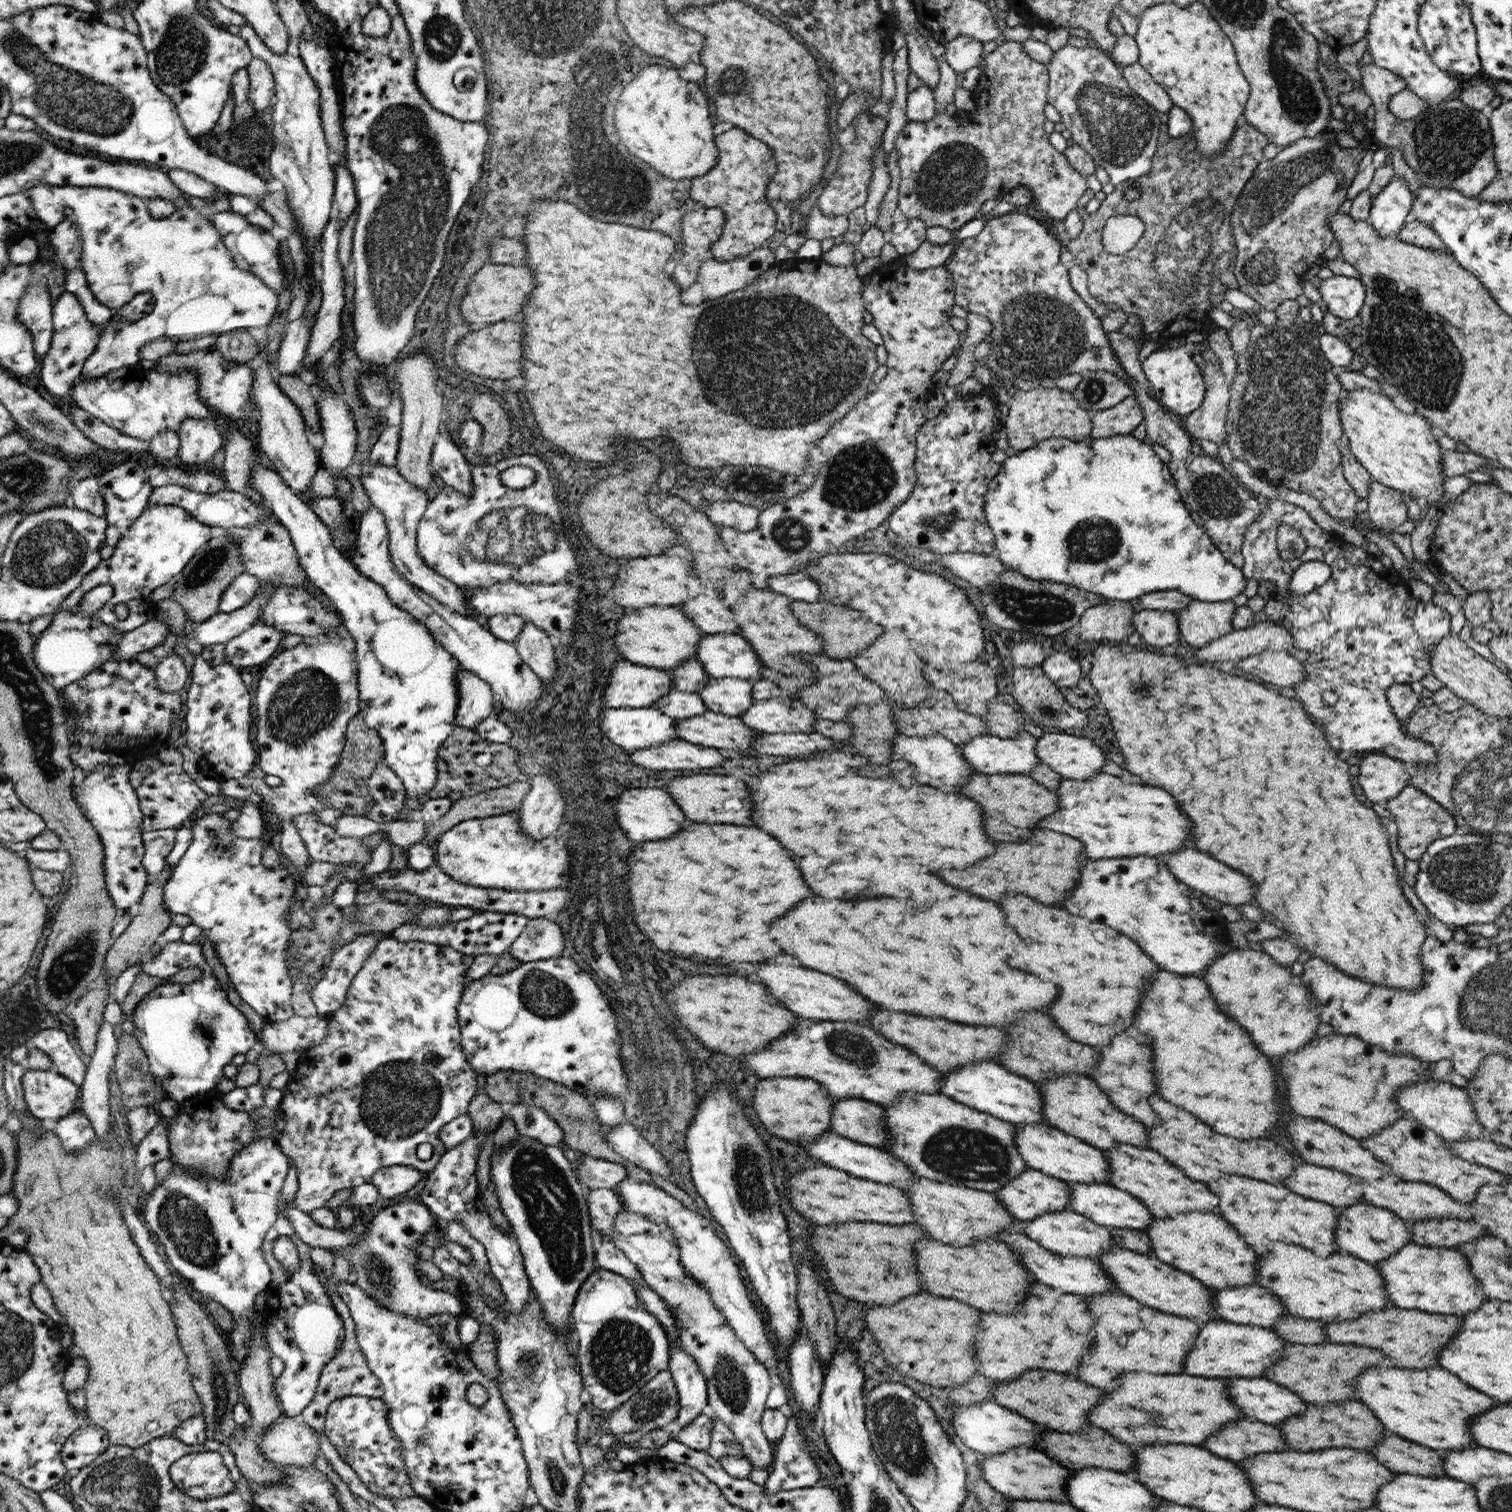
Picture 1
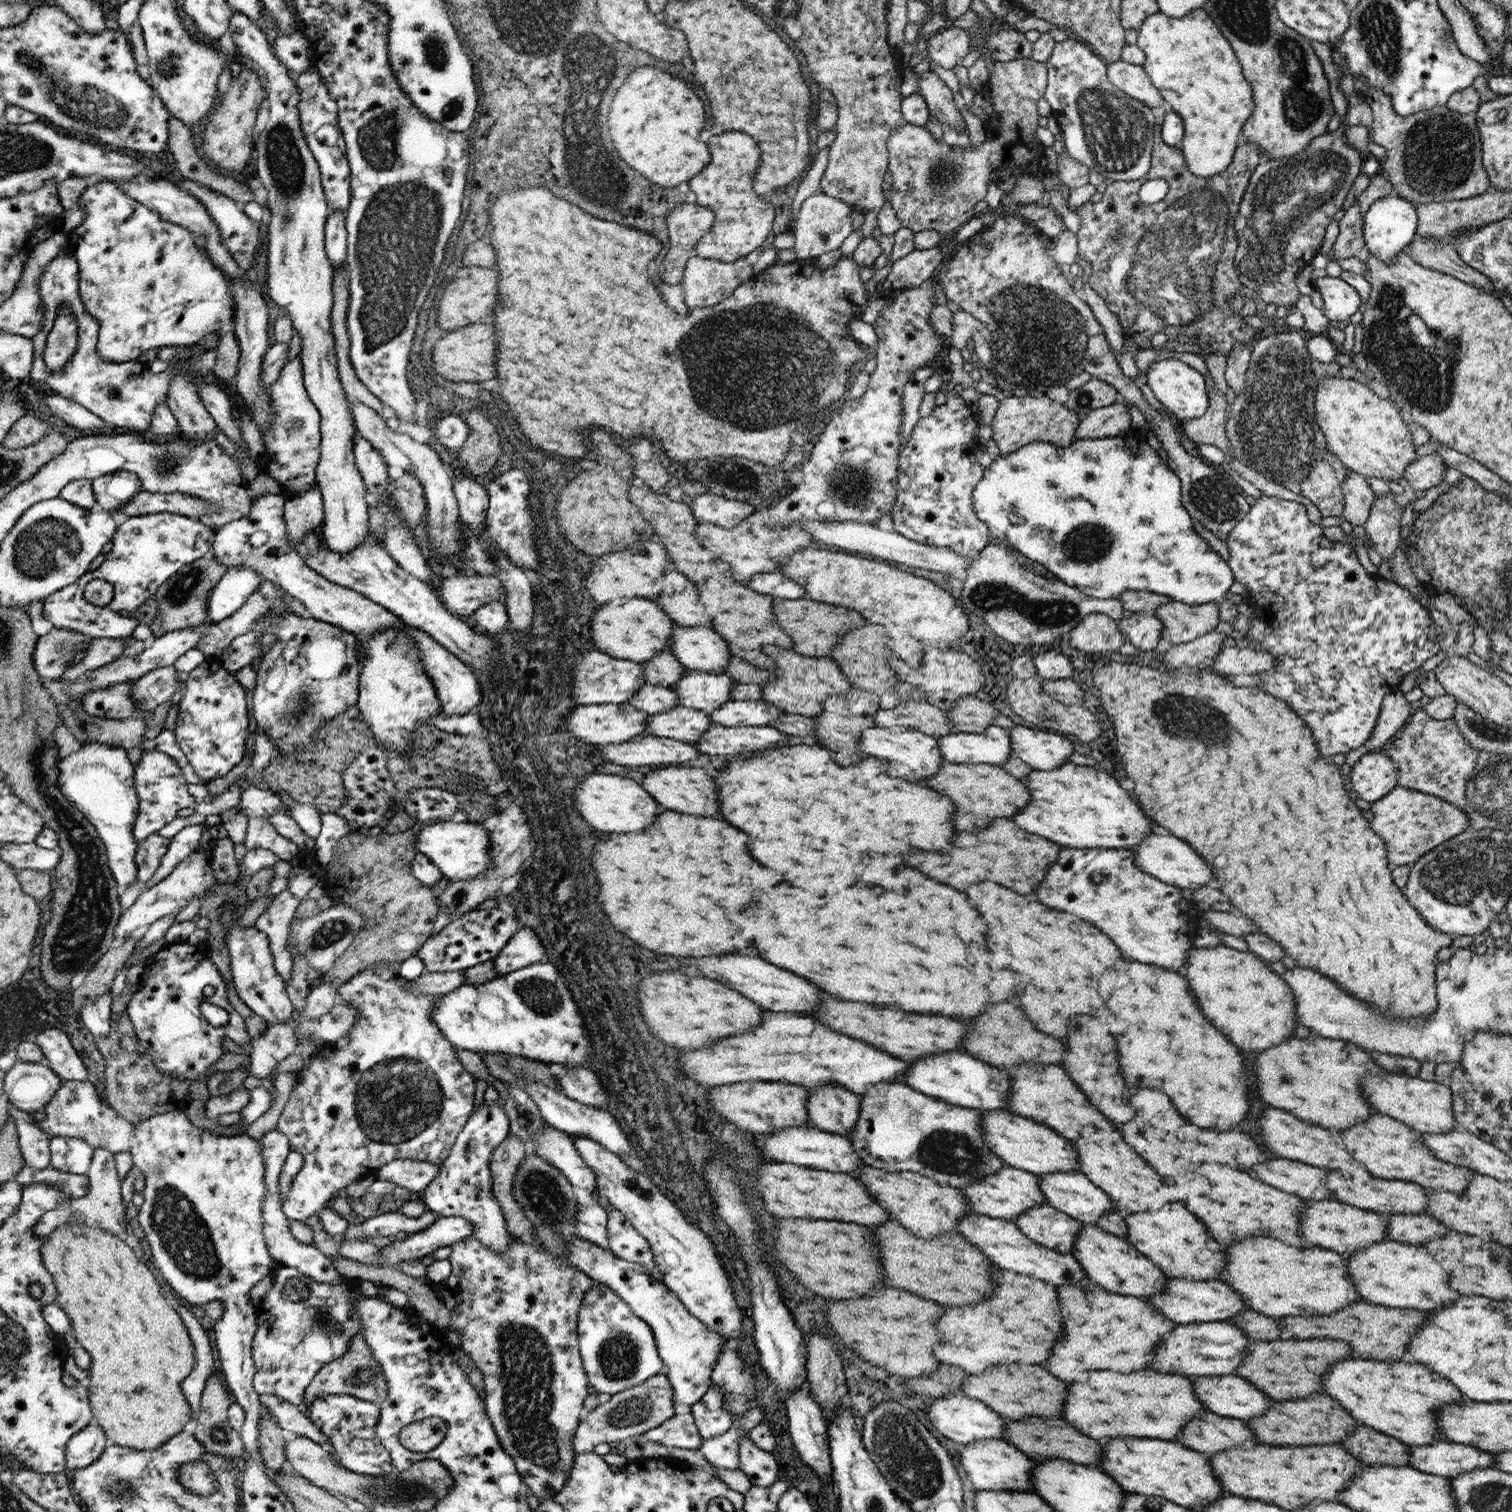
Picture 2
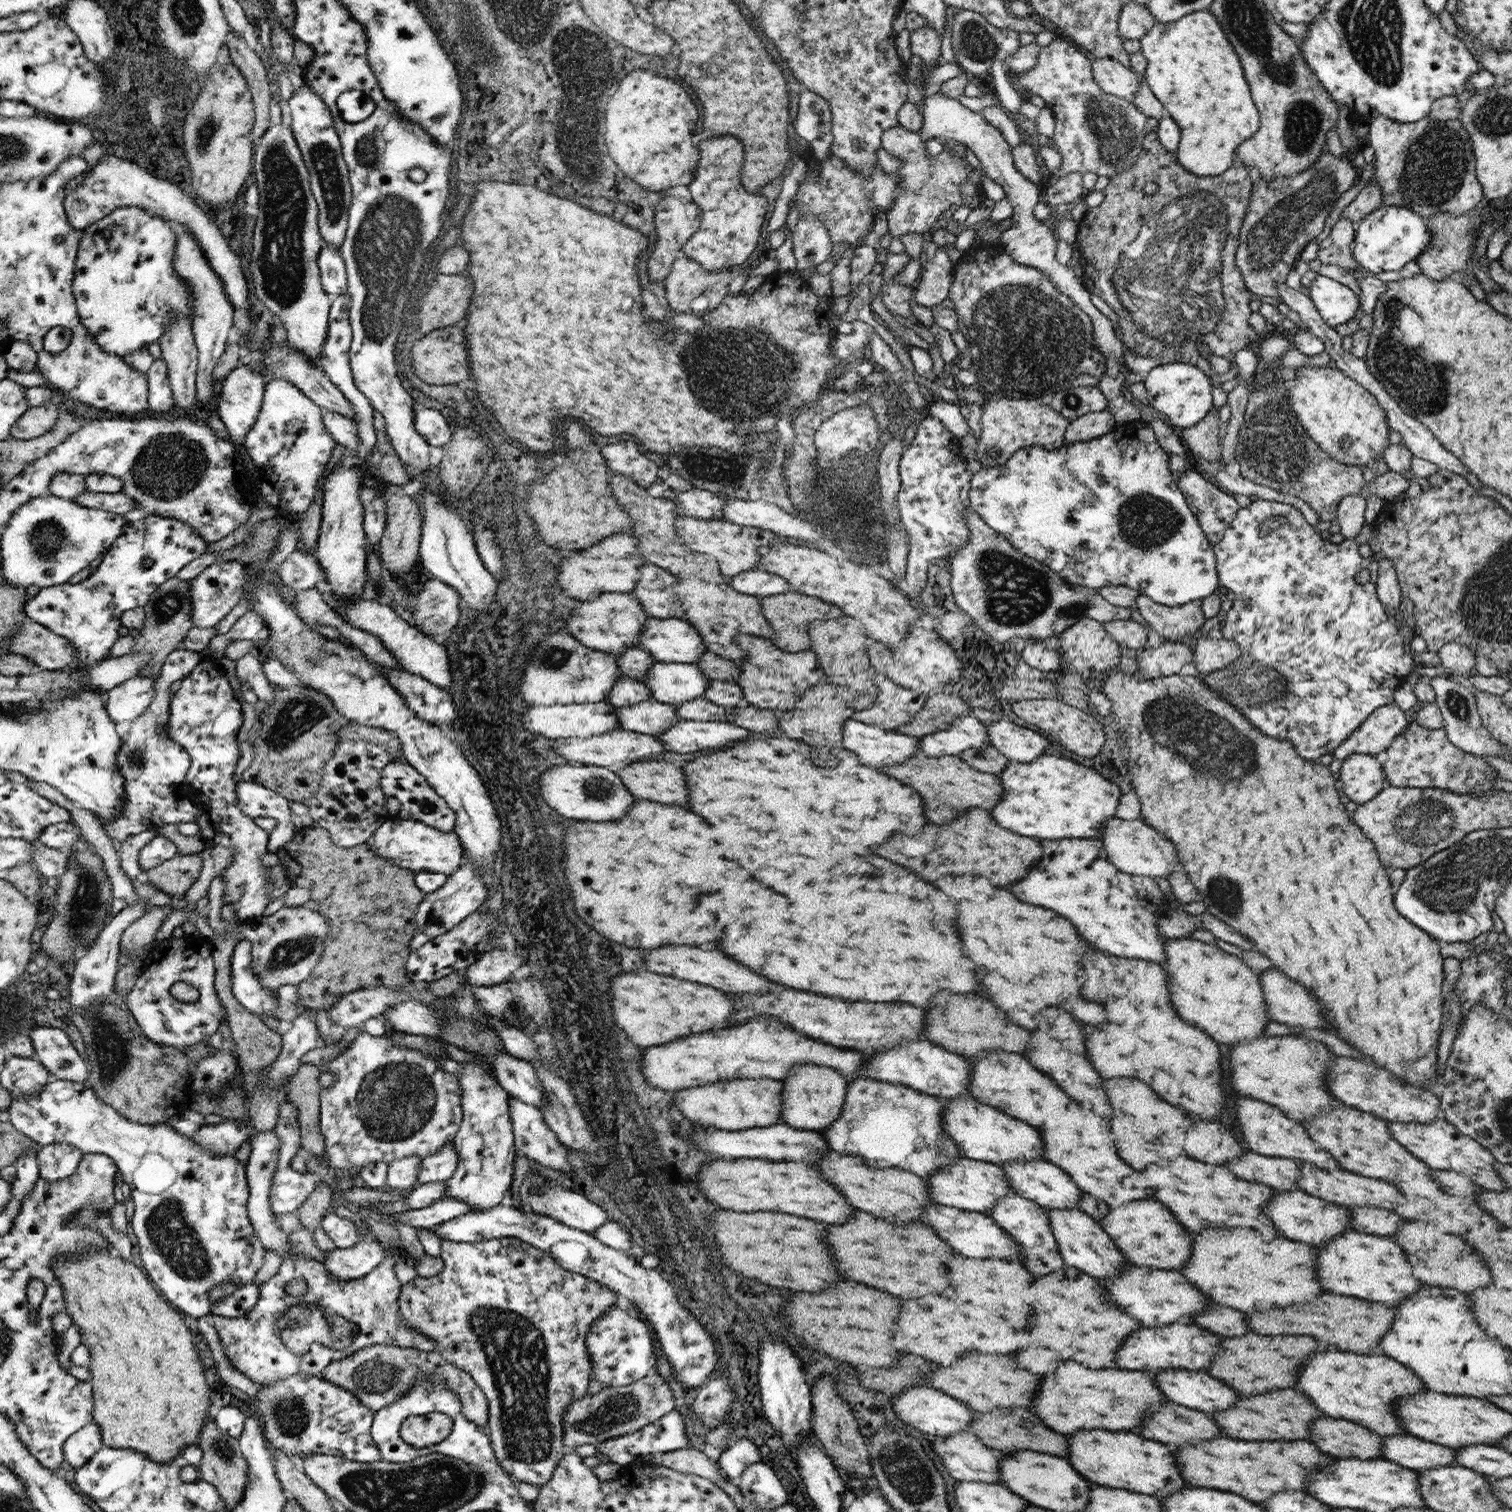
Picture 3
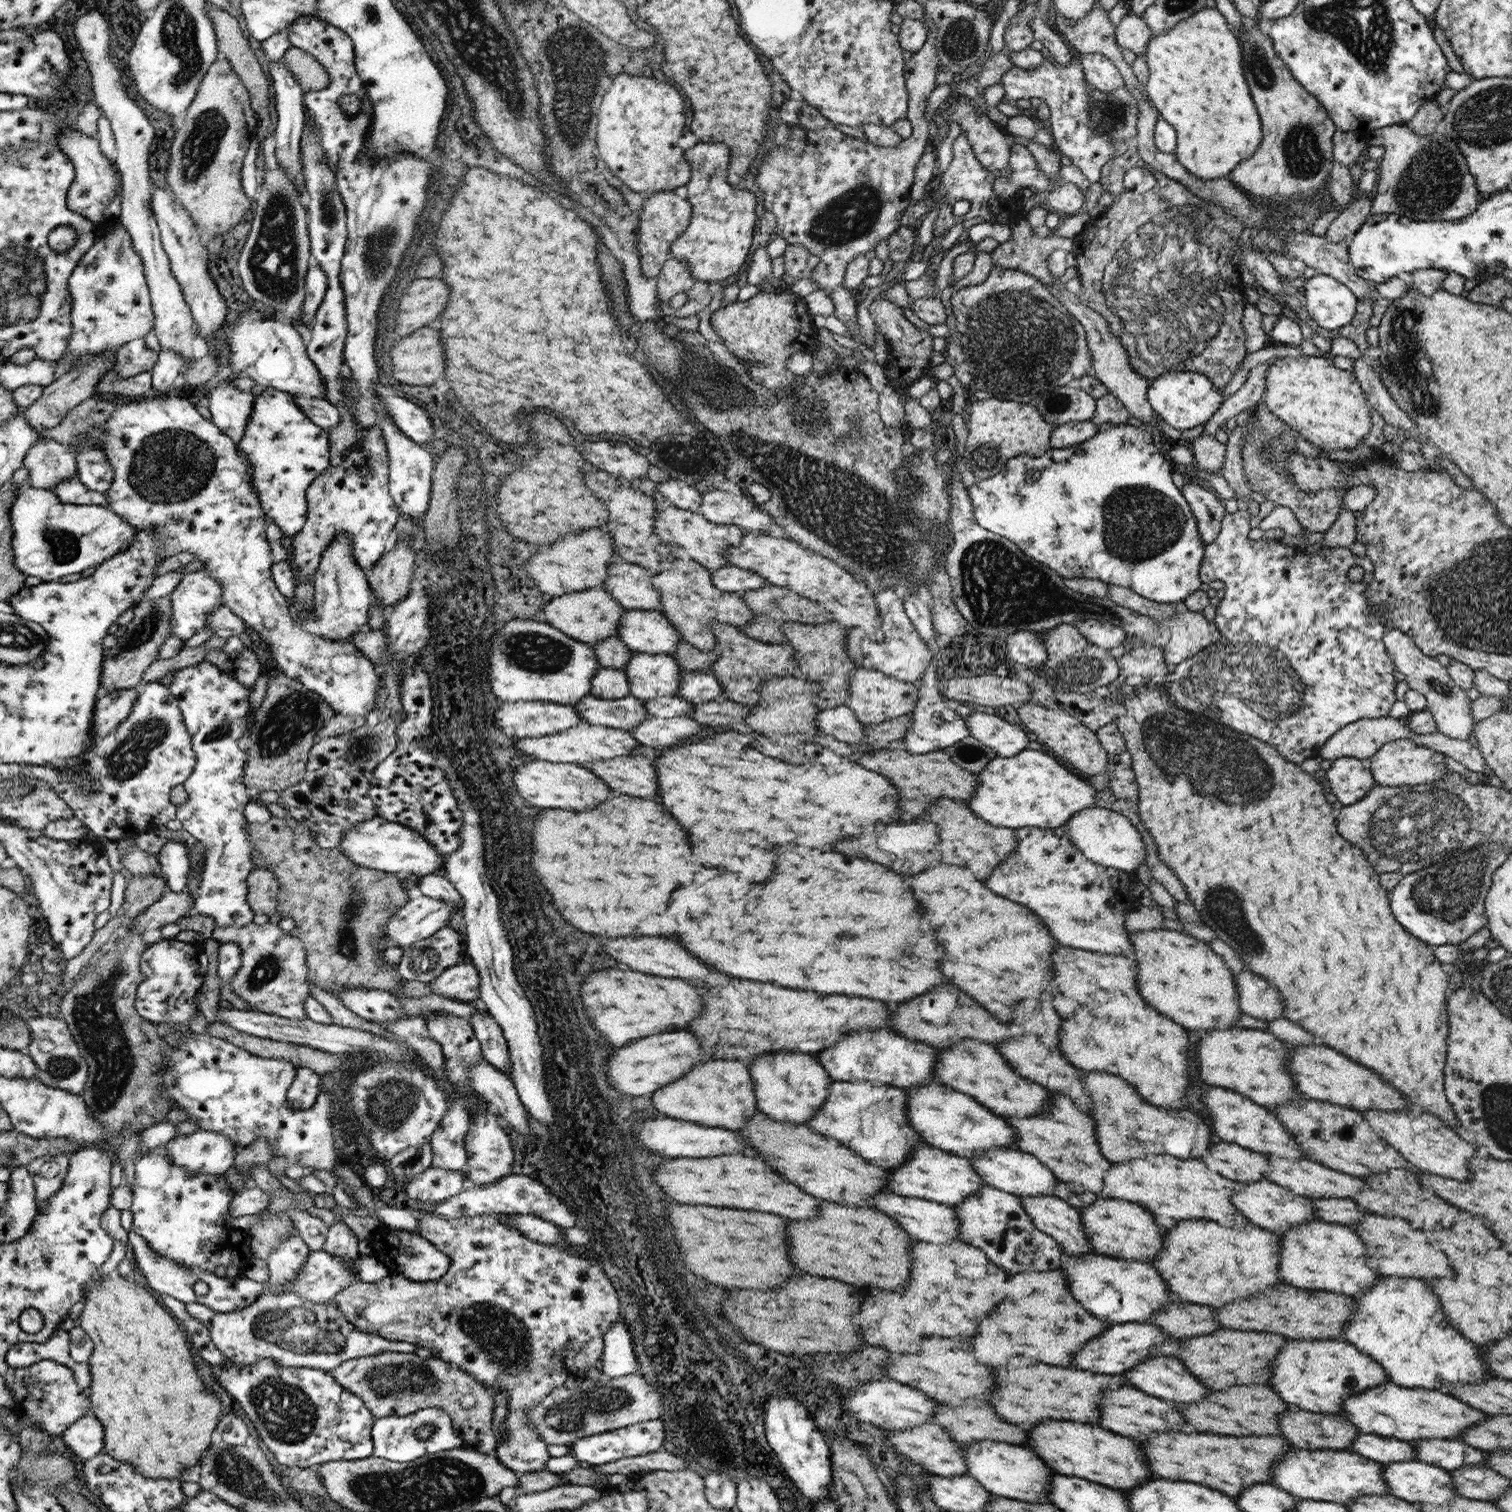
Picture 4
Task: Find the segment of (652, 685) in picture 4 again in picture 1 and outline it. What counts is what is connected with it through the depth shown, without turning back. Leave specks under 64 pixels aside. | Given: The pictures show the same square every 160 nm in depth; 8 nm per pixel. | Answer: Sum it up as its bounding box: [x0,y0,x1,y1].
[696,677,756,716]

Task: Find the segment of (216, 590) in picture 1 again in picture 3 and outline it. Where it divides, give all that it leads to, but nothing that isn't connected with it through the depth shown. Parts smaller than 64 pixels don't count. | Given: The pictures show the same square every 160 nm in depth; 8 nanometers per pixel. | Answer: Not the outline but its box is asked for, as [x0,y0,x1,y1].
[128,577,194,676]

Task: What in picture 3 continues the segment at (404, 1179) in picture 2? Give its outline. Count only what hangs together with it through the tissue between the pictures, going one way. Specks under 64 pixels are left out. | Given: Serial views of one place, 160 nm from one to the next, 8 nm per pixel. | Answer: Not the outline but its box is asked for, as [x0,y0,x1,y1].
[416,1141,458,1184]

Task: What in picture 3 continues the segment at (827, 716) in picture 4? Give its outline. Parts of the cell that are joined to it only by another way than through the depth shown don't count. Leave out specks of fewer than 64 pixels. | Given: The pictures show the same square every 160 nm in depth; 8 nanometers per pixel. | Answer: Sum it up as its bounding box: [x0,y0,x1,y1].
[841,719,920,771]

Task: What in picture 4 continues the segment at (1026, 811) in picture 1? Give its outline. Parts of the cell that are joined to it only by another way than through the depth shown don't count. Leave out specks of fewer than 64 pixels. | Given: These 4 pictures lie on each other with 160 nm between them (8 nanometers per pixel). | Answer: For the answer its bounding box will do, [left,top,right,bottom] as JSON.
[856,748,977,816]

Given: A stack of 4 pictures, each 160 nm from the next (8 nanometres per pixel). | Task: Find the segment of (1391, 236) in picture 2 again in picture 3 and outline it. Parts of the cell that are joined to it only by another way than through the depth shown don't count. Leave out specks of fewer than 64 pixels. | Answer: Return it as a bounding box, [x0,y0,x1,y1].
[1353,205,1432,272]

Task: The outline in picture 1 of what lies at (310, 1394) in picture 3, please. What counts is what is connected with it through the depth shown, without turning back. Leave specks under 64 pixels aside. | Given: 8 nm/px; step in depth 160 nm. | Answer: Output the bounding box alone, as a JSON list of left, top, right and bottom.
[325,1396,417,1498]

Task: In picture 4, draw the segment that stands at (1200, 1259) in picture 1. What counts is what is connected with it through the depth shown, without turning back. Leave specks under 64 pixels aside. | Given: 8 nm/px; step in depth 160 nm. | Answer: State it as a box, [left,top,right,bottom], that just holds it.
[1080,1198,1164,1263]

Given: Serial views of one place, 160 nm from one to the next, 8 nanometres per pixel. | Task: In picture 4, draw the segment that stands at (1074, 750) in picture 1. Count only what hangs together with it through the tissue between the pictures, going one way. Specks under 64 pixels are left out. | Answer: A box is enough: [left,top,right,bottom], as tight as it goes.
[962,713,1030,757]

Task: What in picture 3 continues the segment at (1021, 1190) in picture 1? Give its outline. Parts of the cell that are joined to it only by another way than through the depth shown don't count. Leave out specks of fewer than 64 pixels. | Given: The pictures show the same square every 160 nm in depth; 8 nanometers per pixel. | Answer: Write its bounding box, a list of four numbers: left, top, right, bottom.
[928,1157,1012,1213]

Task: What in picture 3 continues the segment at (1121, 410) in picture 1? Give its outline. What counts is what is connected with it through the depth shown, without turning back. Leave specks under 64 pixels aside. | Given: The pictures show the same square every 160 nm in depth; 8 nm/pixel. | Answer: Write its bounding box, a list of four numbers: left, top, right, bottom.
[1063,409,1117,445]

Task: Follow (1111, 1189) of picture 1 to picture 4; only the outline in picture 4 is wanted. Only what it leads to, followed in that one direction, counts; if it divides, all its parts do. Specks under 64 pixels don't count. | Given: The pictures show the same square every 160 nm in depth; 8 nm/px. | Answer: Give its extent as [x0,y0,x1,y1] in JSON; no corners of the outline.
[970,1147,1063,1197]

